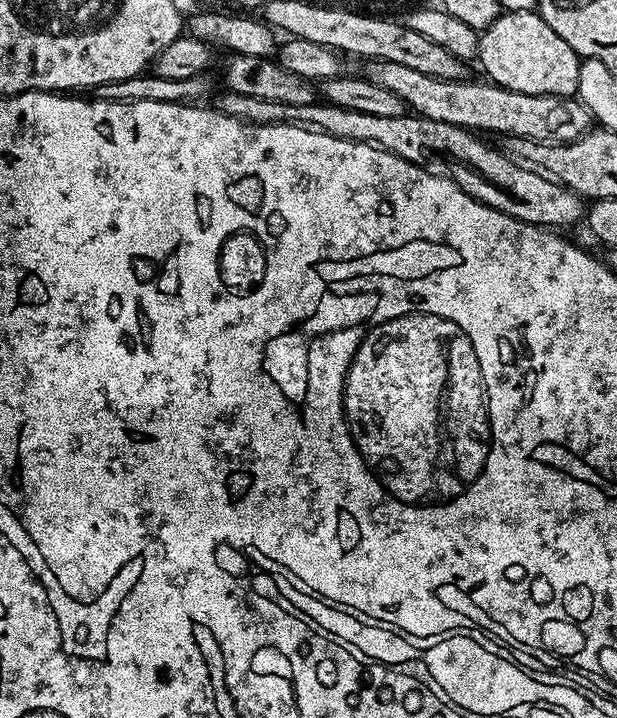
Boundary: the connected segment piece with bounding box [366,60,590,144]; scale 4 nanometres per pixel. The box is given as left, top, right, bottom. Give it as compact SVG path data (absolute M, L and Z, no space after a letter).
M385 60L367 61L366 76L385 90L394 90L398 98L402 98L405 109L411 110L417 116L434 118L434 122L450 122L450 126L462 126L476 132L502 132L503 137L521 136L527 140L555 142L568 144L583 136L590 128L590 113L588 107L581 104L579 99L570 96L543 96L542 94L522 94L514 90L500 88L491 82L478 84L470 78L462 80L443 80L430 74L422 74L422 70L413 70L410 66L402 66L399 62Z

